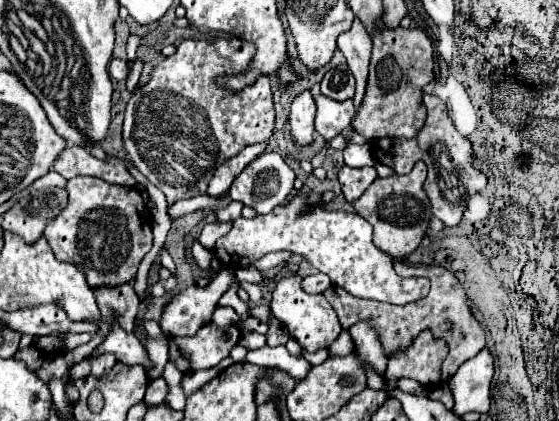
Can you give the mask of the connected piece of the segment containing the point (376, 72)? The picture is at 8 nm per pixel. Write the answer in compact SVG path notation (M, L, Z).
M380 22L372 32L370 74L364 102L352 118L352 126L366 136L368 142L378 138L404 136L414 138L424 126L426 108L422 104L422 88L432 82L432 42L420 28L386 30Z

